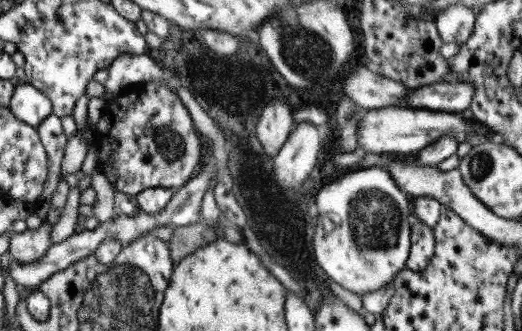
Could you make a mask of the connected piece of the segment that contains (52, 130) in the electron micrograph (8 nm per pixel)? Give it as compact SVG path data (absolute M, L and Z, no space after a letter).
M52 113L43 121L40 121L35 131L45 150L49 170L43 182L42 194L39 196L39 200L37 200L37 208L34 210L38 218L41 218L42 222L44 222L46 212L52 208L49 203L50 195L54 192L56 183L62 178L59 168L67 138L61 127L61 118Z

